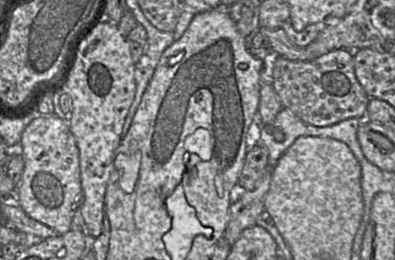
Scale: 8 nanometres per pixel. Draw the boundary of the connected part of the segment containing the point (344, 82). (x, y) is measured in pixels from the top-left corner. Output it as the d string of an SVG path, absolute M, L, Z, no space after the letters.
M335 49L311 61L291 61L281 56L271 60L272 87L283 107L302 121L315 126L329 126L348 118L365 119L369 96L356 78L353 57L345 49Z

